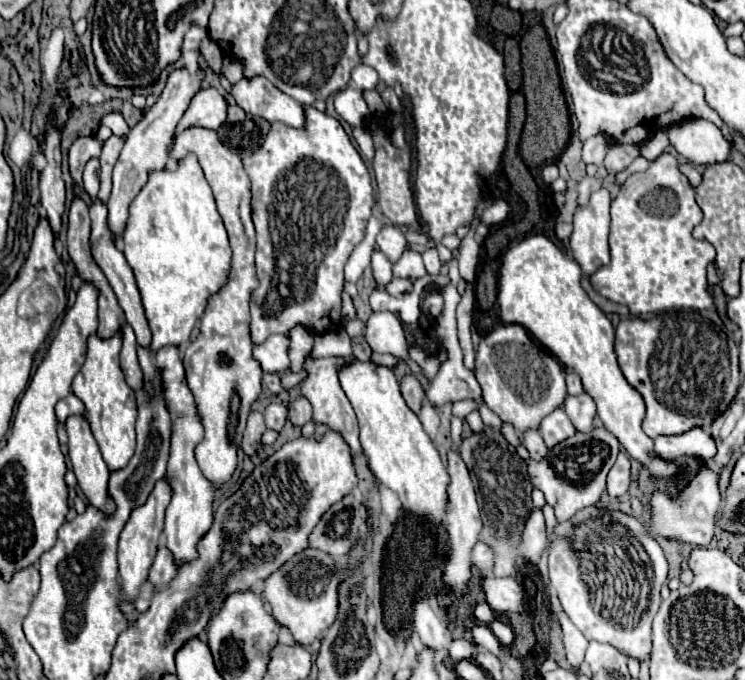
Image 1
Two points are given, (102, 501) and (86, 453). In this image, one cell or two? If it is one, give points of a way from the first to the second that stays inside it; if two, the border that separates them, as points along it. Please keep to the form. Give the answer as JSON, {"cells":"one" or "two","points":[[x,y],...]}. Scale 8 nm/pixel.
{"cells":"one","points":[[94,477]]}

